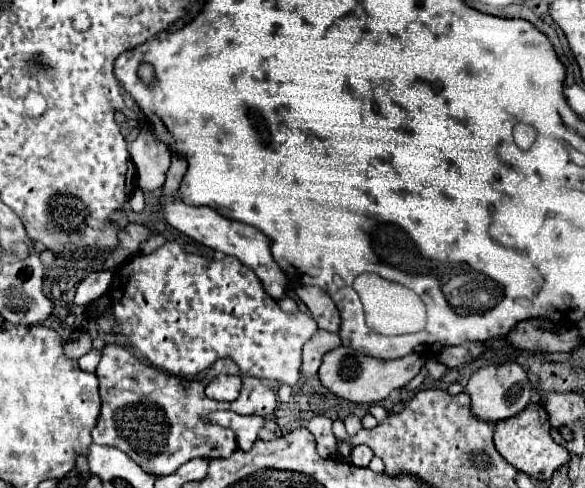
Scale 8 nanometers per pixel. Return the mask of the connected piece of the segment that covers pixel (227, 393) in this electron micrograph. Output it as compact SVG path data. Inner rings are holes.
M224 377L222 383L218 383L218 391L212 391L214 399L218 401L232 401L238 397L242 387L242 377Z

